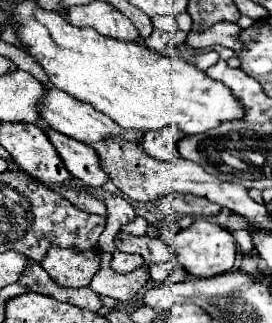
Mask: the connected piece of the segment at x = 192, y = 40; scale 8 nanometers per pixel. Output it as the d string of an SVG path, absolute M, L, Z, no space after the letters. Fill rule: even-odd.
M216 23L206 31L190 31L186 37L186 45L200 49L200 47L208 47L208 45L224 45L230 47L234 51L240 51L240 41L236 39L236 35L240 33L240 27L236 23Z

